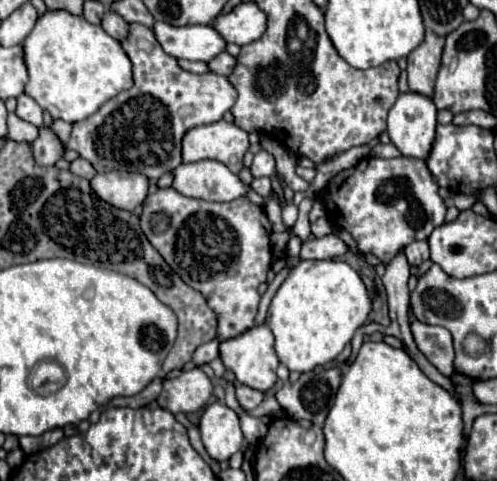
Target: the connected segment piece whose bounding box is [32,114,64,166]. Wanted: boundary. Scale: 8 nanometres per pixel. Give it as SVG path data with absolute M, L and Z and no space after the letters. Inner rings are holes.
M46 114L44 126L40 128L40 136L32 144L32 156L34 156L36 164L40 164L40 166L54 166L62 158L62 146L64 144L48 130L50 122L52 122L52 118Z

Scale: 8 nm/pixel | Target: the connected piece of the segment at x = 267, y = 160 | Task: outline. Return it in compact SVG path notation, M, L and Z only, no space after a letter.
M260 150L258 154L254 154L254 160L252 160L252 166L250 166L250 172L254 178L262 178L262 176L272 176L276 172L274 168L274 158Z

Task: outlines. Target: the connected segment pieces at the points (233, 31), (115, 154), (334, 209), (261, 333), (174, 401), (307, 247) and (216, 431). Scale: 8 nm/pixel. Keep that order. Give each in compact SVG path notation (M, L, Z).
M242 2L234 6L228 14L220 14L212 28L226 40L238 46L254 42L264 34L264 12L254 2Z
M130 24L128 36L120 42L124 52L128 54L132 62L132 76L134 84L128 90L122 90L108 102L104 102L90 118L74 122L72 134L68 140L68 148L76 150L80 158L88 160L96 172L110 172L110 170L132 170L138 174L144 174L146 178L160 178L162 174L174 170L178 164L182 164L180 156L180 140L184 132L198 124L210 124L222 118L224 112L230 110L230 106L236 100L236 90L228 82L226 76L218 76L212 72L206 74L192 74L178 66L174 58L168 58L160 50L160 44L156 42L152 30L144 24Z
M374 156L364 158L354 168L342 170L334 178L330 178L326 188L318 194L318 198L324 202L328 218L338 228L346 230L354 238L360 252L376 256L384 264L394 260L398 256L398 252L402 252L404 246L408 246L408 242L426 240L436 226L444 224L444 214L446 214L446 204L440 198L436 180L432 178L432 174L428 174L424 160L408 158L408 156L390 158L390 160L374 158Z
M264 324L254 326L236 338L228 338L220 342L220 358L224 362L224 368L230 370L240 384L268 392L276 382L276 368L278 368L278 358L274 354L272 342L274 342L272 332Z
M192 368L182 372L176 378L168 378L162 384L162 392L156 398L156 404L172 414L178 412L198 412L212 396L212 382L200 370Z
M330 234L330 236L324 236L324 238L314 238L314 240L306 240L302 244L302 250L300 250L300 258L302 260L308 260L308 258L314 258L314 260L326 260L326 258L338 258L346 252L346 244Z
M220 402L208 404L200 416L198 428L202 434L202 442L206 446L206 452L218 462L228 460L244 444L238 416L226 404L220 404Z

